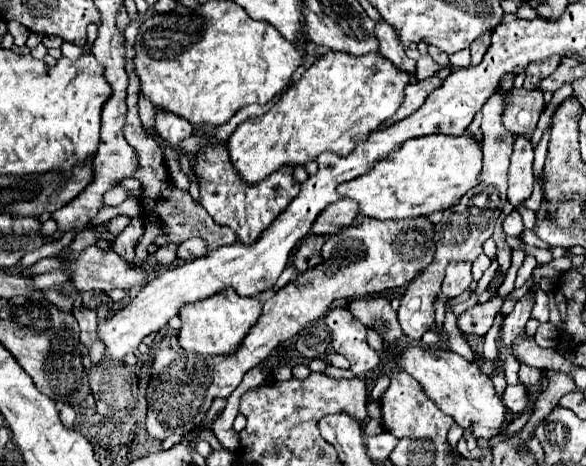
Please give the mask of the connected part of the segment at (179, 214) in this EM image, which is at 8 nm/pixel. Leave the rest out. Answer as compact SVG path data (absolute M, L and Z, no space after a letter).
M125 47L125 71L129 75L129 87L127 87L127 115L125 115L125 127L123 127L123 135L127 139L127 143L135 149L137 159L139 159L139 169L135 171L135 179L139 179L141 189L143 189L143 201L141 201L141 209L145 211L145 215L155 215L161 223L161 231L159 235L153 239L155 247L165 247L167 243L183 243L191 237L201 237L207 241L207 249L217 249L221 245L231 245L237 241L237 235L233 233L231 227L219 225L215 223L209 213L189 195L189 191L175 187L175 183L169 177L169 169L165 165L163 159L163 151L159 149L157 141L145 135L145 129L141 125L141 119L137 115L137 93L139 93L139 79L135 77L133 71L133 57L135 57L135 47Z

